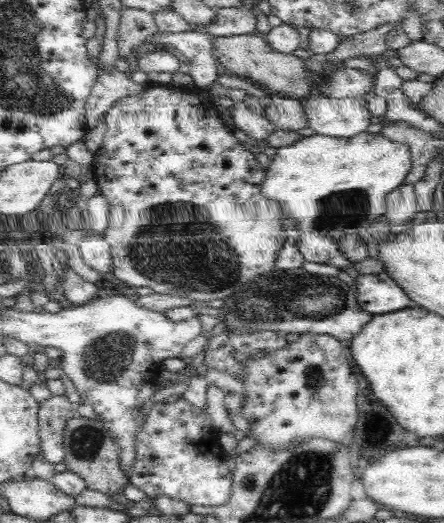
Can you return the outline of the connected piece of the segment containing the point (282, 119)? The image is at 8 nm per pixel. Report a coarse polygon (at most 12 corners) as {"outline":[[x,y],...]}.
{"outline":[[269,94],[265,113],[278,129],[309,127],[298,99]]}

